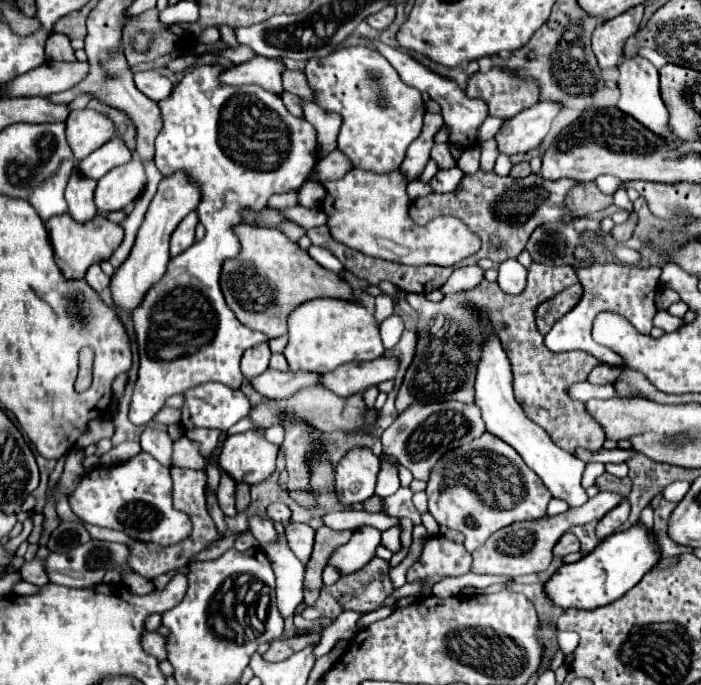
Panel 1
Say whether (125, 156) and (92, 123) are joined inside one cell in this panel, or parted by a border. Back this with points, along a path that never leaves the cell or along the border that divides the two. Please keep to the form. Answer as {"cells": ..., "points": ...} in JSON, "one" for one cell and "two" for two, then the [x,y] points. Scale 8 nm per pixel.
{"cells":"two","points":[[77,161],[85,159],[90,153],[93,153],[96,149],[102,147],[104,143],[114,138]]}

